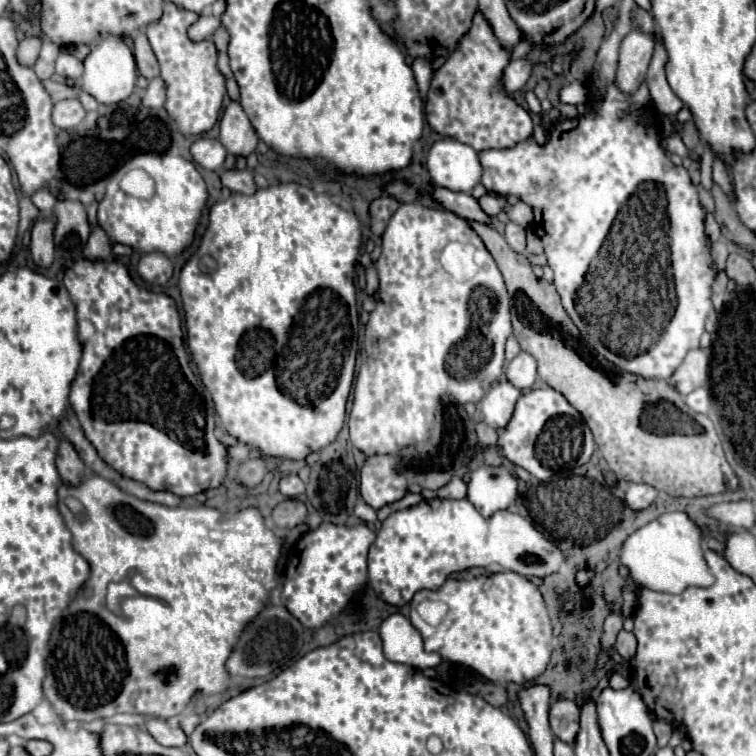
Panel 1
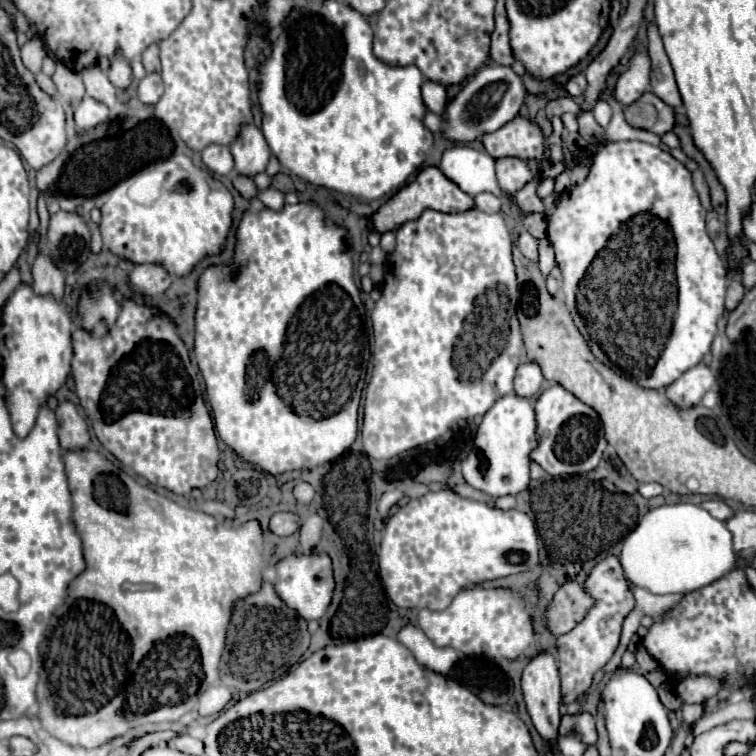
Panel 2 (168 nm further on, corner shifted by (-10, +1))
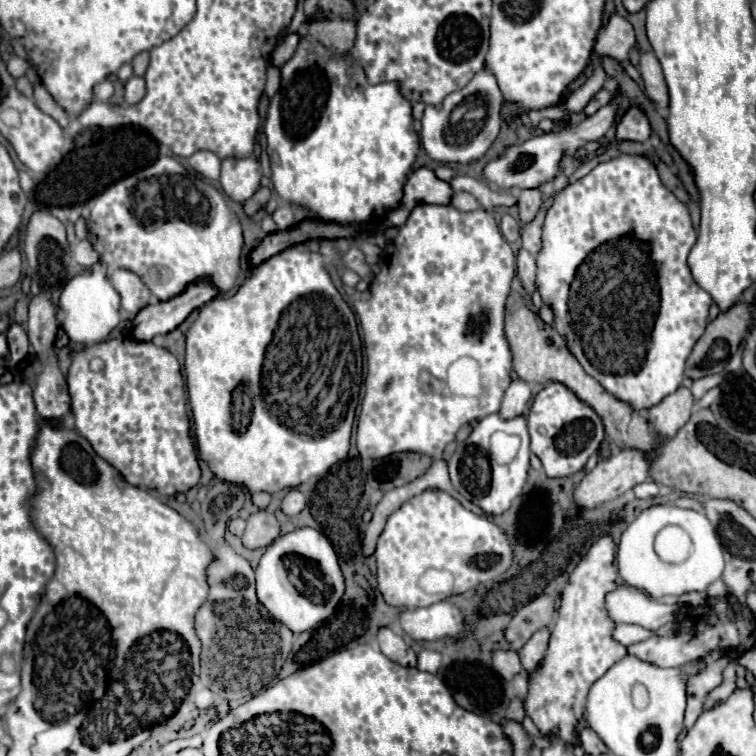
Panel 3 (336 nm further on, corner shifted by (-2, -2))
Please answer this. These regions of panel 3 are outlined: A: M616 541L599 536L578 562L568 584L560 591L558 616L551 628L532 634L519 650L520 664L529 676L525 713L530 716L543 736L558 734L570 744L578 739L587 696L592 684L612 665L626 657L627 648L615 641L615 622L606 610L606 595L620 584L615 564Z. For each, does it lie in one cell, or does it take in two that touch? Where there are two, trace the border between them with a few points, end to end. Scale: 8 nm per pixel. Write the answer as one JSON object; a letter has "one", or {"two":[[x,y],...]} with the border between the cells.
{"A":{"two":[[551,628],[542,663],[529,676]]}}

